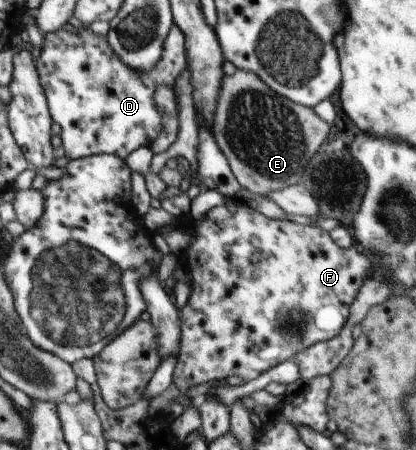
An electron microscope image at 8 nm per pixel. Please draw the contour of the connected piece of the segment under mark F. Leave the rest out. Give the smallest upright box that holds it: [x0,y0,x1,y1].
[143,200,375,395]

